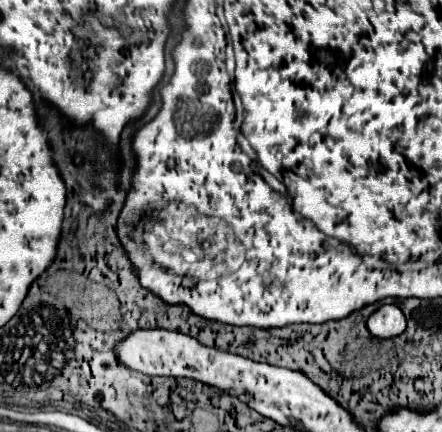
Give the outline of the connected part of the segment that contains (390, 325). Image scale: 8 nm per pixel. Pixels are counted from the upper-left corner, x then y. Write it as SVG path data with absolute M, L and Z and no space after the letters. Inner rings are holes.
M382 305L368 319L368 331L378 339L392 339L406 329L404 313L396 305Z

